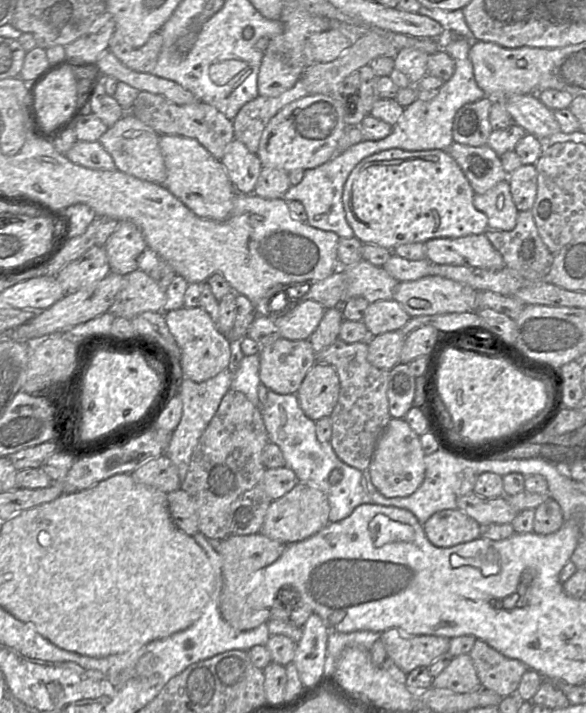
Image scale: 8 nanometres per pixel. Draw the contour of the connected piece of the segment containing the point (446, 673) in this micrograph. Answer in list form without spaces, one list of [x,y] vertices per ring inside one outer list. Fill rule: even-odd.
[[[469,654],[454,656],[449,665],[433,678],[433,688],[468,693],[483,688]]]

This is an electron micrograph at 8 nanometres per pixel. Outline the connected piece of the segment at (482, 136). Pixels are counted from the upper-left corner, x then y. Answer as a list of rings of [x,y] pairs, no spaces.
[[[485,96],[465,104],[457,111],[452,127],[454,142],[474,147],[487,145],[492,132],[489,112],[493,99],[494,97]]]

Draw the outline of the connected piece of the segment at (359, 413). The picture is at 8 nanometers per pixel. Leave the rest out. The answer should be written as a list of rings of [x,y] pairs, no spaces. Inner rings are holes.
[[[341,339],[316,353],[317,362],[332,365],[340,380],[338,401],[330,415],[330,444],[341,461],[358,470],[369,468],[376,442],[391,419],[387,398],[389,371],[371,365],[367,355],[367,342],[347,344]]]

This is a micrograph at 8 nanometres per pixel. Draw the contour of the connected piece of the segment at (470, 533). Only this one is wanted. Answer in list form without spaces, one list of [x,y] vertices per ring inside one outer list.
[[[457,509],[434,513],[424,524],[428,540],[436,547],[450,548],[480,537],[480,524]]]

